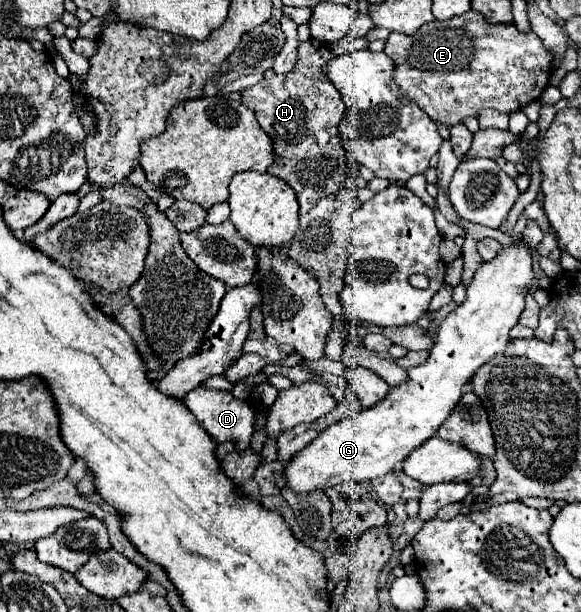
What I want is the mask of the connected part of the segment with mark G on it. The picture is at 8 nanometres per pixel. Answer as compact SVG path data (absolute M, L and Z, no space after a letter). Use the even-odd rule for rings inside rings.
M520 240L518 246L514 248L502 248L500 254L484 262L474 278L470 280L466 288L466 300L450 312L444 322L438 326L436 336L434 336L434 346L430 350L430 356L424 364L414 366L406 370L408 380L400 386L390 388L388 396L380 400L378 404L360 410L356 416L344 418L332 426L328 426L324 432L318 434L314 442L310 442L304 450L300 450L284 468L282 478L284 484L290 486L294 492L310 492L310 490L326 490L328 486L336 486L342 482L362 482L362 480L372 480L376 476L384 476L396 466L402 466L402 462L418 448L424 444L424 440L432 438L440 424L450 416L458 400L462 398L462 388L472 380L474 372L486 364L494 354L500 354L510 336L508 332L514 328L518 322L518 316L524 310L524 296L530 292L530 284L534 280L532 274L532 256L530 248L524 240Z

